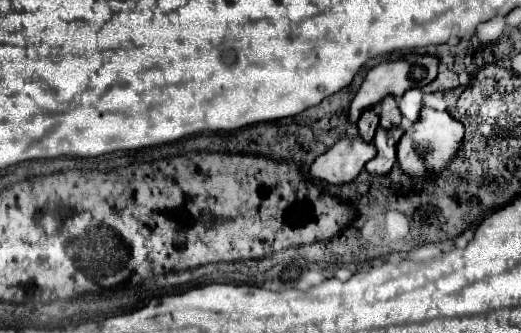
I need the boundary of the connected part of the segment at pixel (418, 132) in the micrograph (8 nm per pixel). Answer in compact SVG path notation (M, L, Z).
M423 106L419 118L405 130L397 144L397 160L399 166L411 176L435 174L447 166L447 162L459 150L459 142L463 138L463 126L449 112L439 112L435 108Z

